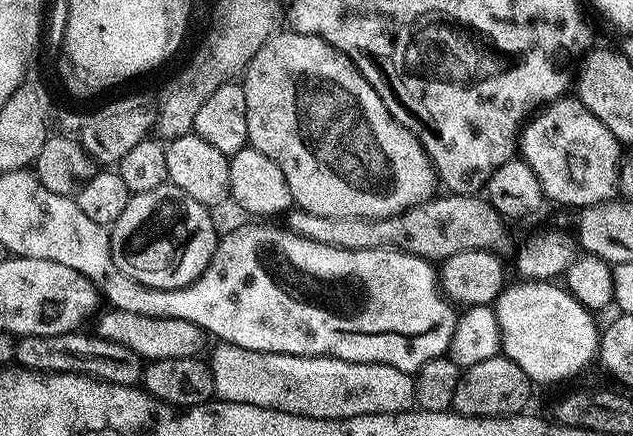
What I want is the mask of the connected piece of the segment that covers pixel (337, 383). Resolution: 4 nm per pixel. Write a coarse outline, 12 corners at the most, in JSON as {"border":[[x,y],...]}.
{"border":[[213,344],[215,396],[314,419],[406,413],[382,363]]}

